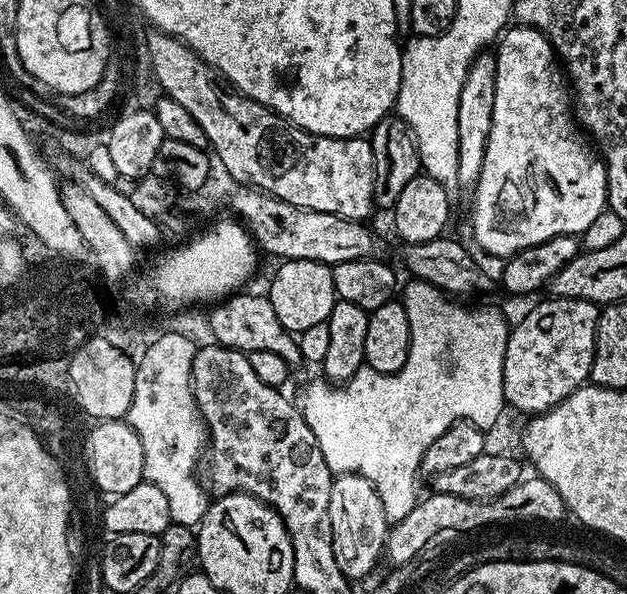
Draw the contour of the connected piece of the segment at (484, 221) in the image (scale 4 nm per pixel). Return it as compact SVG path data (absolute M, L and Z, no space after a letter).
M520 24L514 27L514 30L506 29L495 46L495 112L491 116L483 172L471 196L474 200L473 238L487 253L500 260L508 260L511 255L555 236L584 235L595 216L607 209L609 201L604 161L575 121L571 90L559 65L558 54L540 30Z

